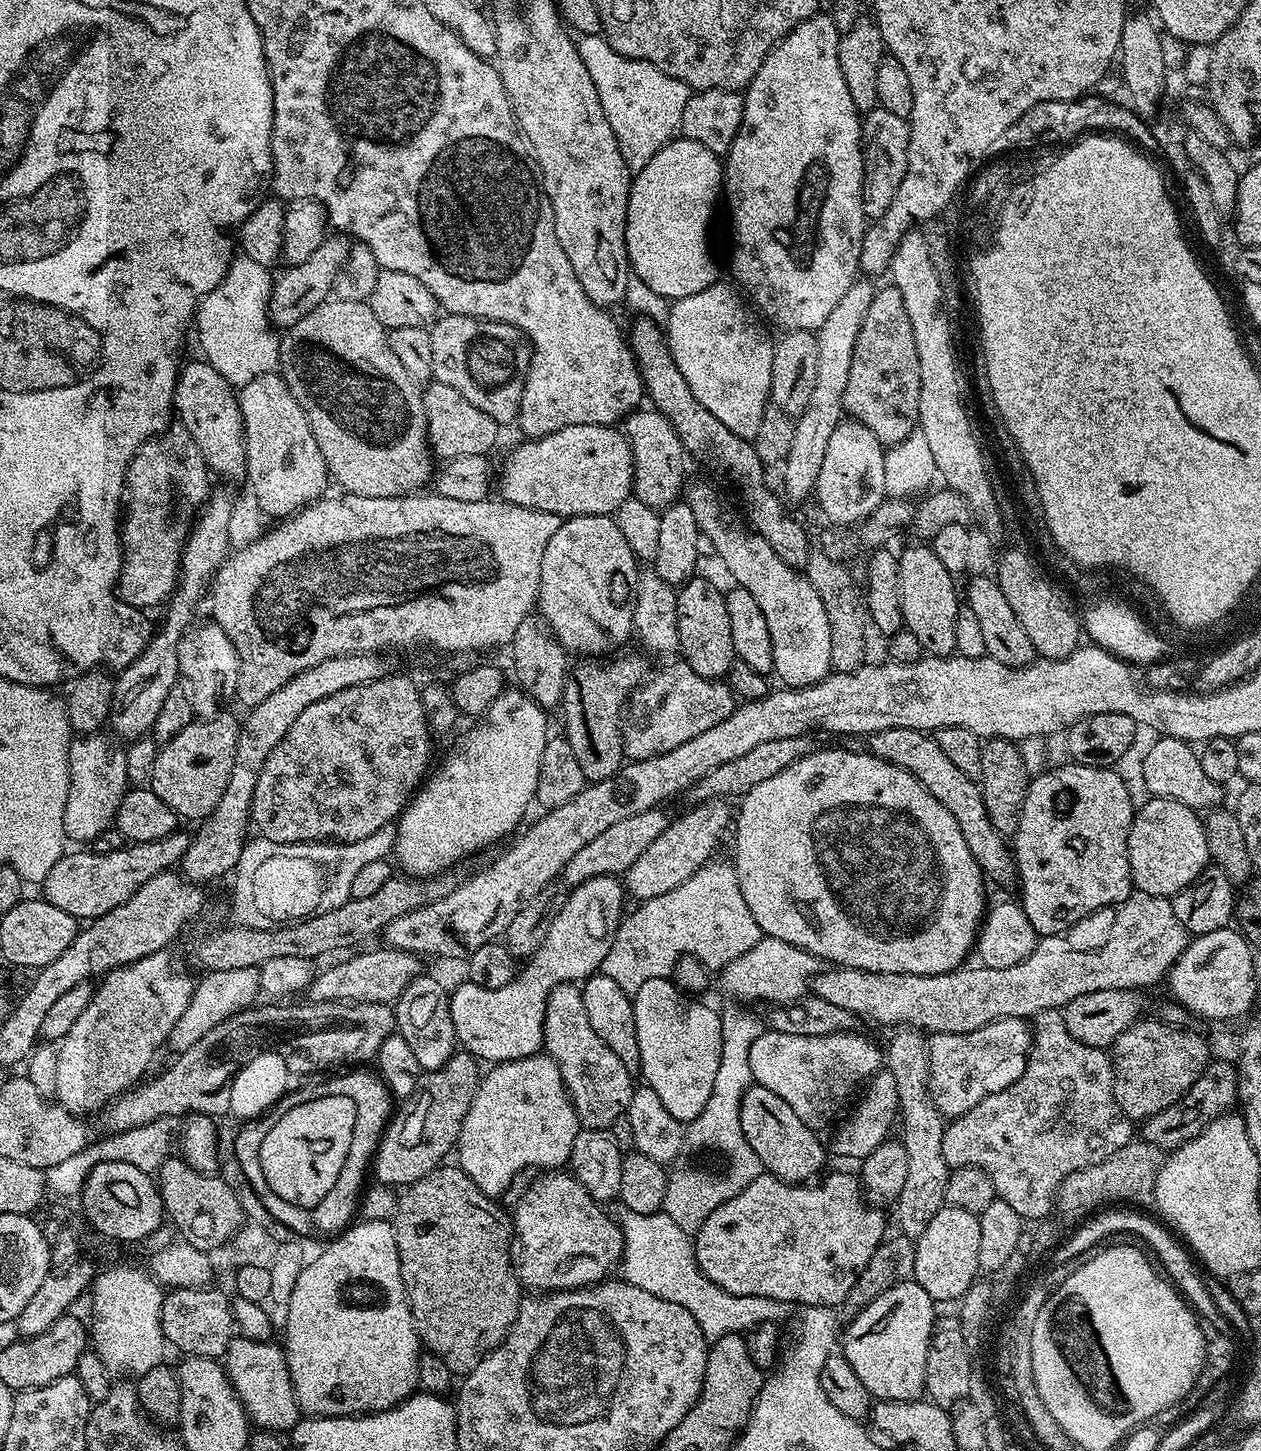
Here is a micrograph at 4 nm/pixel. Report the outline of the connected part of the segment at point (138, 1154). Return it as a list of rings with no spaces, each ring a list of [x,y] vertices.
[[[157,1122],[155,1124],[147,1124],[146,1126],[135,1127],[134,1130],[113,1133],[106,1140],[91,1141],[87,1147],[76,1154],[70,1155],[58,1165],[45,1169],[45,1187],[60,1196],[77,1197],[80,1188],[86,1182],[90,1172],[94,1166],[100,1165],[102,1162],[127,1162],[130,1166],[135,1166],[143,1172],[149,1174],[159,1171],[161,1163],[171,1155],[172,1149],[172,1130],[170,1124],[166,1122]]]

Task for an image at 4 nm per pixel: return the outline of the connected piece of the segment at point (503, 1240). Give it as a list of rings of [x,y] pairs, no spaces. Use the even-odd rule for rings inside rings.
[[[441,1166],[435,1168],[430,1174],[418,1178],[413,1184],[407,1185],[399,1197],[396,1215],[394,1217],[394,1227],[396,1230],[396,1245],[398,1246],[398,1258],[400,1259],[400,1273],[404,1283],[404,1292],[408,1295],[408,1305],[412,1311],[412,1320],[416,1323],[416,1333],[420,1336],[420,1343],[427,1351],[433,1352],[454,1374],[467,1374],[482,1362],[489,1354],[508,1337],[508,1331],[512,1328],[512,1323],[516,1320],[516,1315],[522,1303],[522,1285],[514,1271],[514,1252],[508,1247],[513,1247],[514,1224],[508,1216],[499,1208],[497,1201],[488,1196],[466,1175],[458,1166]]]

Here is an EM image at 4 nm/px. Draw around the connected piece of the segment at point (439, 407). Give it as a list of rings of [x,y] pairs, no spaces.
[[[432,382],[423,389],[422,395],[428,423],[428,447],[437,457],[451,458],[462,454],[488,456],[491,453],[502,428],[494,418],[490,418],[490,414],[482,414],[478,406],[466,402],[454,386]]]

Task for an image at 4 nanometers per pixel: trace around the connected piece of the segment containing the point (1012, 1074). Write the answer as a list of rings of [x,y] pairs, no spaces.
[[[1019,1016],[1002,1018],[982,1026],[978,1030],[970,1030],[966,1034],[946,1034],[933,1032],[927,1037],[929,1050],[929,1094],[933,1105],[945,1118],[955,1118],[974,1110],[982,1098],[988,1093],[1006,1090],[1018,1078],[1022,1078],[1022,1070],[1026,1070],[1028,1055],[1032,1052],[1032,1029],[1027,1019]]]

